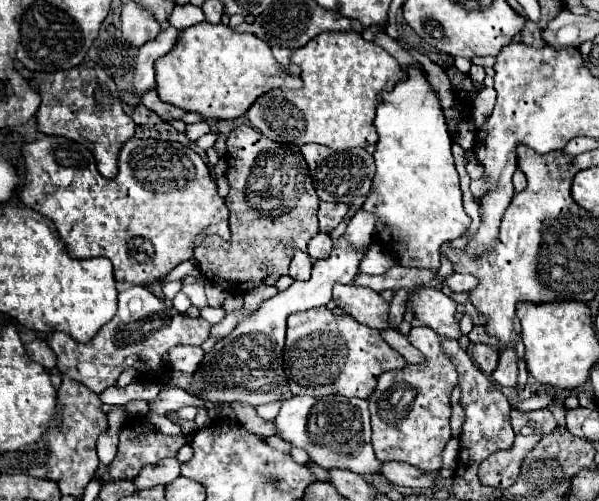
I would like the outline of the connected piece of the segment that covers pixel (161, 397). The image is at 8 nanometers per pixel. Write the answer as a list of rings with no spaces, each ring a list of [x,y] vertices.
[[[163,386],[161,392],[157,394],[157,398],[149,402],[149,408],[153,412],[165,416],[167,412],[179,410],[183,406],[201,406],[201,404],[203,404],[203,400],[197,398],[197,396],[191,396],[183,388],[167,388],[167,386]]]

